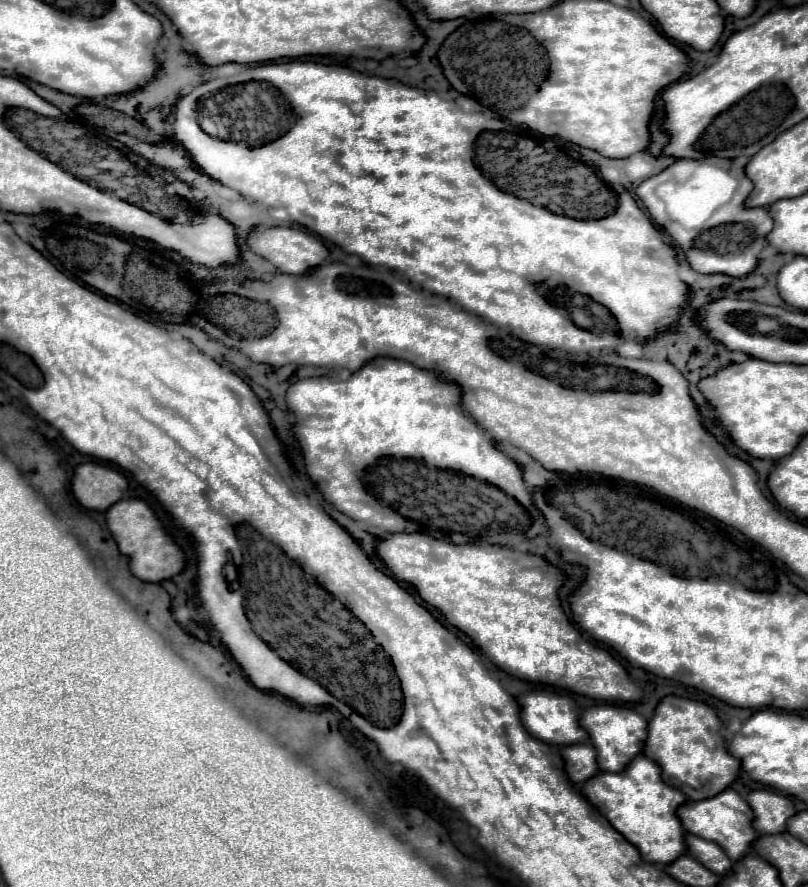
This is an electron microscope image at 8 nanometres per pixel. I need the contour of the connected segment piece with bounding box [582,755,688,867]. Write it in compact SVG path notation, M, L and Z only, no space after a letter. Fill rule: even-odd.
M638 755L622 773L602 771L582 787L582 793L600 809L600 813L608 817L616 831L620 831L632 845L638 847L644 861L666 867L688 851L684 829L678 817L678 807L688 799L684 793L662 781L660 765L656 765L656 761L650 757Z

